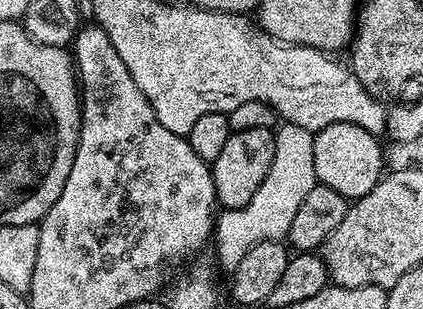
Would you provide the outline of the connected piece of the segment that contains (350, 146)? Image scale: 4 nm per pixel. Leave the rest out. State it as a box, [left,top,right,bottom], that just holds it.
[312,123,384,199]

